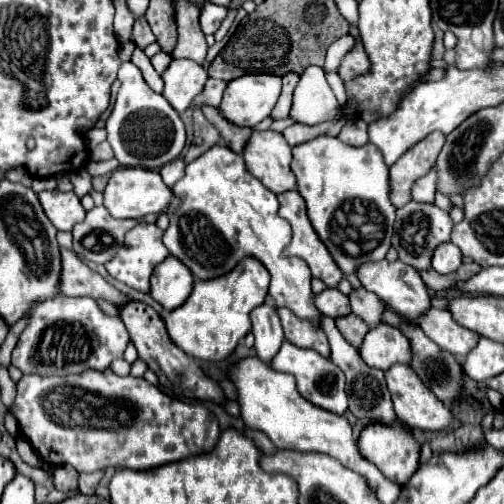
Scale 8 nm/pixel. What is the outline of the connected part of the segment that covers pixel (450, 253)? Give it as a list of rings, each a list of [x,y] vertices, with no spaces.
[[[445,243],[445,245],[439,245],[439,249],[435,249],[431,267],[441,275],[449,275],[459,269],[461,261],[463,261],[463,255],[459,253],[459,249],[453,243]]]

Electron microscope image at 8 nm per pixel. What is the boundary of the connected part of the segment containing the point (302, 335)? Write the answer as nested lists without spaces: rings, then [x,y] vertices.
[[[286,307],[277,308],[277,313],[279,313],[281,325],[283,325],[283,331],[285,331],[285,339],[295,343],[297,347],[315,349],[321,355],[329,357],[329,343],[321,329],[313,329],[313,325],[309,321],[299,319]]]

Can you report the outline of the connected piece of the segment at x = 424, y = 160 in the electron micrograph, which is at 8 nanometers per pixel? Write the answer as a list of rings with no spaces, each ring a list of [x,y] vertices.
[[[435,131],[429,137],[425,137],[423,141],[419,141],[413,149],[407,151],[407,155],[403,155],[389,171],[389,179],[391,179],[391,203],[399,209],[403,205],[407,205],[407,201],[411,201],[411,189],[413,183],[421,177],[425,177],[433,165],[435,159],[441,151],[445,143],[445,135]]]

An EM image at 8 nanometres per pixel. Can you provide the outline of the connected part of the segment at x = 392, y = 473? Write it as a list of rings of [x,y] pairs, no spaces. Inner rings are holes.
[[[401,421],[395,423],[395,425],[383,425],[383,423],[371,423],[367,425],[361,435],[359,435],[359,441],[357,441],[357,447],[359,447],[359,453],[377,465],[377,469],[391,481],[399,483],[399,485],[405,485],[411,475],[417,471],[419,467],[419,449],[421,445],[413,439],[411,431],[407,425],[403,425]]]

